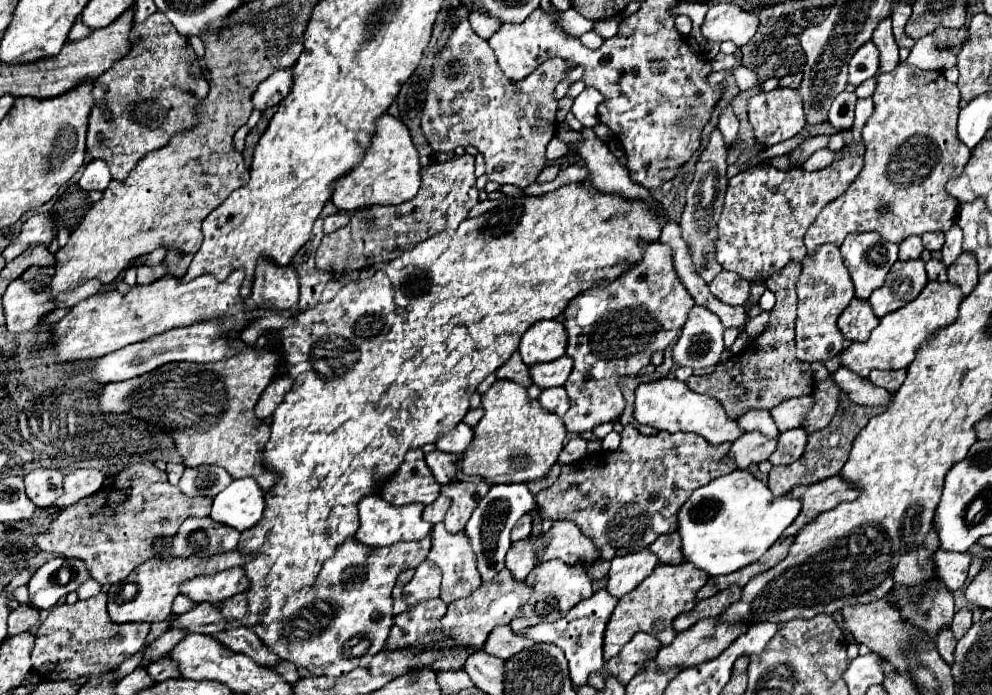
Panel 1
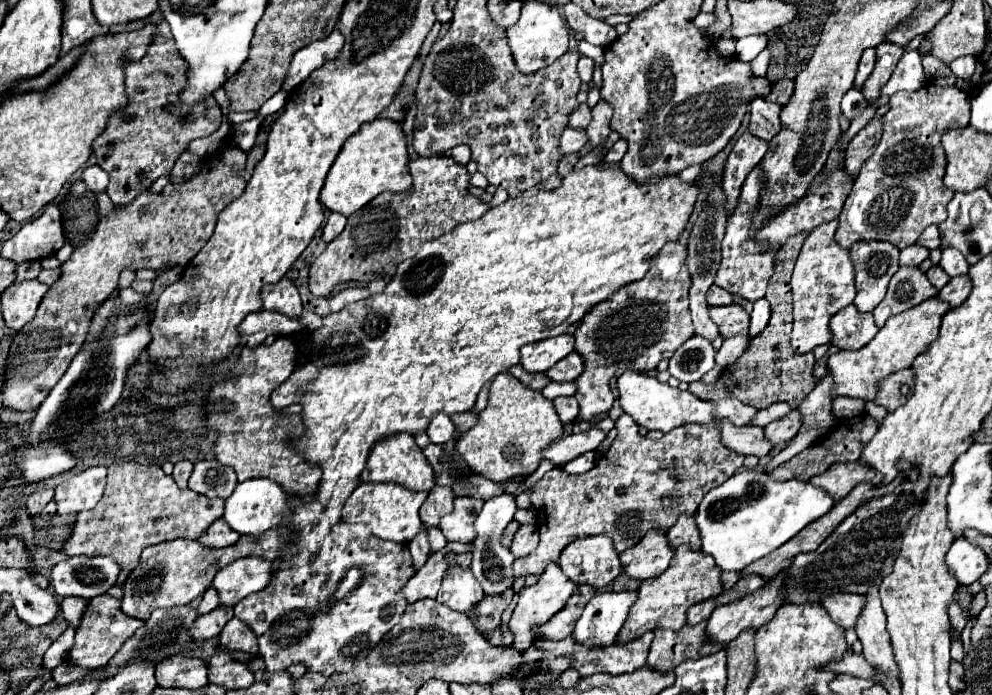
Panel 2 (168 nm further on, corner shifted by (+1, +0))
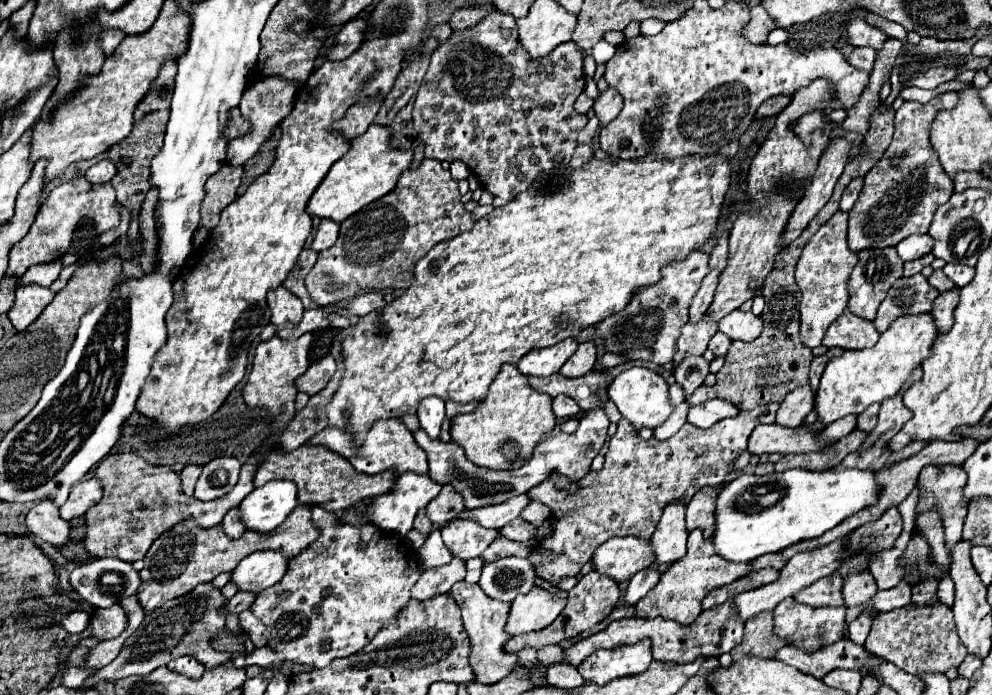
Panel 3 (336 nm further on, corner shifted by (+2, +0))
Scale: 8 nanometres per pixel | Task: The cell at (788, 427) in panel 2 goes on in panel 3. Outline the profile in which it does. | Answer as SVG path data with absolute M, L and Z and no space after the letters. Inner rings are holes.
M810 386L796 388L780 404L776 424L786 428L800 428L812 408L814 408L814 392L810 390Z

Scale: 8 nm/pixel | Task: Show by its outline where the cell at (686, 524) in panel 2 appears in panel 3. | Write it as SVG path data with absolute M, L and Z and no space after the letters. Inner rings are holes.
M698 492L688 504L686 504L686 528L692 532L694 528L700 528L704 538L712 536L714 528L714 518L712 518L712 504L716 500L716 492Z

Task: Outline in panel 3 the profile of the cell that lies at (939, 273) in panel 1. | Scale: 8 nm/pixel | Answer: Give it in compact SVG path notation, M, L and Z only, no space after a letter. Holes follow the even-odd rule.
M934 270L932 276L928 278L930 286L934 286L938 292L946 292L946 290L952 290L956 284L952 280L948 280L948 276L942 272L942 270Z

